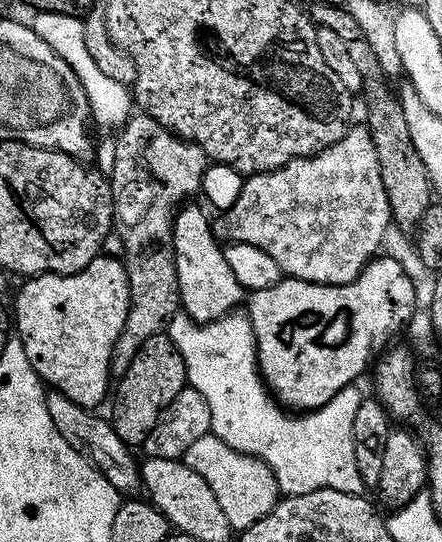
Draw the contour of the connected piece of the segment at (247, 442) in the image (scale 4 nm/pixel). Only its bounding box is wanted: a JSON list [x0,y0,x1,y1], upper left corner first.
[165,311,364,495]

